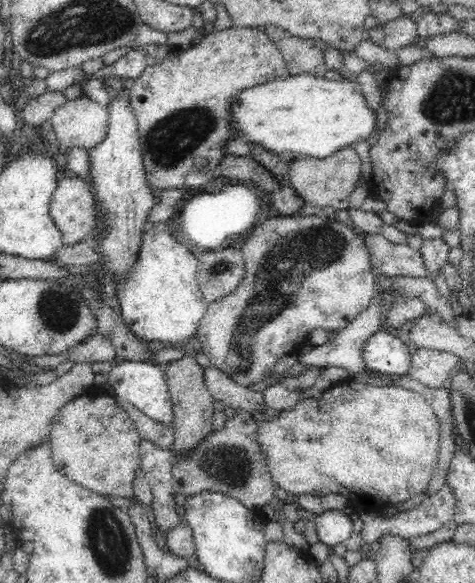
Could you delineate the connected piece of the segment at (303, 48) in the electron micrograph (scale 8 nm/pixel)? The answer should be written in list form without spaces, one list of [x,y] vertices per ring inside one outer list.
[[[266,26],[264,31],[276,43],[286,62],[288,76],[311,73],[315,77],[326,74],[324,53],[314,45],[314,39],[294,37],[277,26]]]

